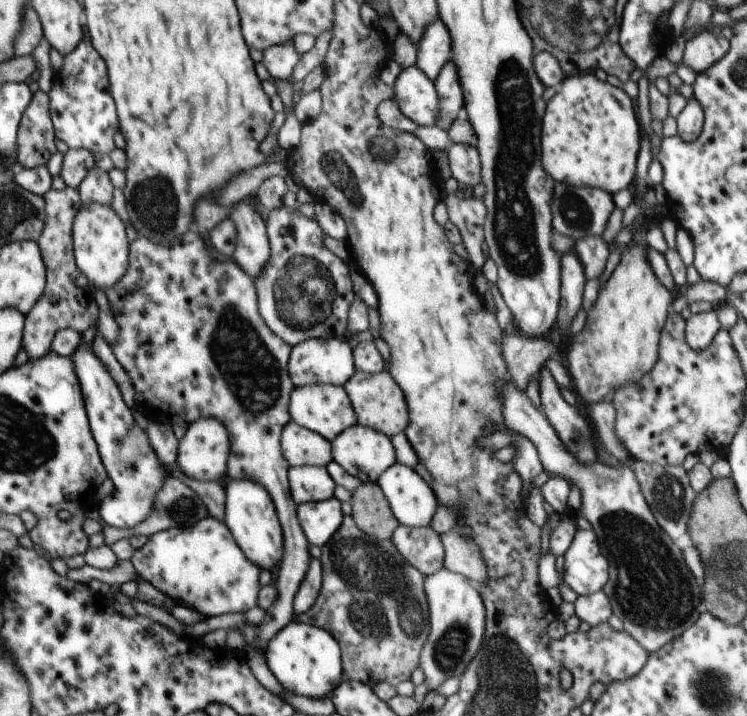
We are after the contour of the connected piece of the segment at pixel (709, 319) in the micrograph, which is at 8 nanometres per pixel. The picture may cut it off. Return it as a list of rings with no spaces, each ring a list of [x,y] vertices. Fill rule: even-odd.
[[[714,308],[702,314],[694,314],[685,321],[684,338],[686,344],[694,351],[704,350],[710,346],[716,332],[721,330]]]

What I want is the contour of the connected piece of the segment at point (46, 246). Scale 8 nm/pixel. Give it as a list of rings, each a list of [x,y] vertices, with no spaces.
[[[66,187],[64,190],[48,190],[44,194],[44,230],[38,238],[44,265],[46,266],[46,285],[42,297],[25,315],[24,341],[22,347],[29,360],[46,356],[54,334],[58,330],[73,329],[82,334],[99,320],[99,308],[94,290],[86,276],[78,270],[73,252],[73,226],[76,214],[81,210],[79,190]]]

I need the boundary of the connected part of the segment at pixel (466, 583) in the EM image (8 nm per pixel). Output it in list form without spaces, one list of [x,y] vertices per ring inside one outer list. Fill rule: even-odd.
[[[446,566],[425,576],[424,590],[430,604],[430,631],[421,651],[419,666],[424,672],[428,691],[436,691],[440,684],[444,684],[444,680],[462,676],[478,653],[478,648],[484,640],[486,610],[480,592],[470,584],[470,580],[458,572],[448,570]]]

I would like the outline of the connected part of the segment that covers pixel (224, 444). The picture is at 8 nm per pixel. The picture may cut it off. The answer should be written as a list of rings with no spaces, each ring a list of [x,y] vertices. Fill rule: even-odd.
[[[202,416],[188,426],[184,438],[179,440],[177,468],[194,480],[223,481],[227,475],[230,454],[230,440],[224,424],[216,418]]]

